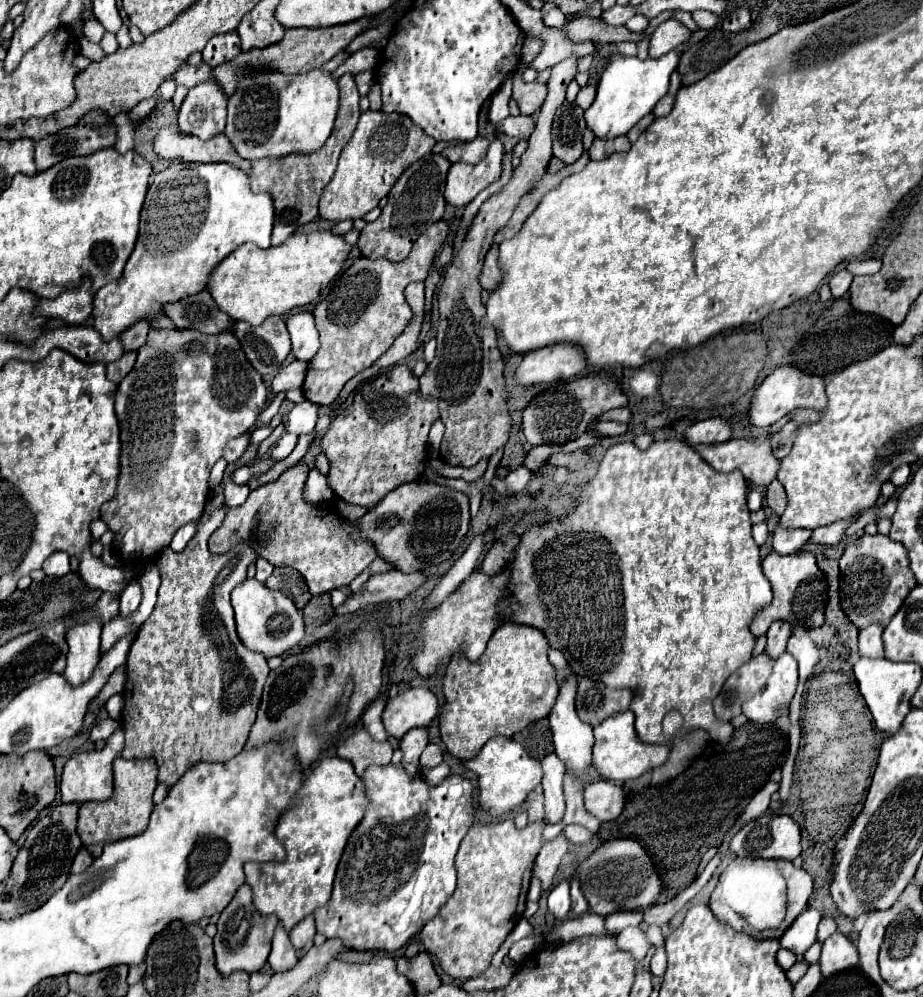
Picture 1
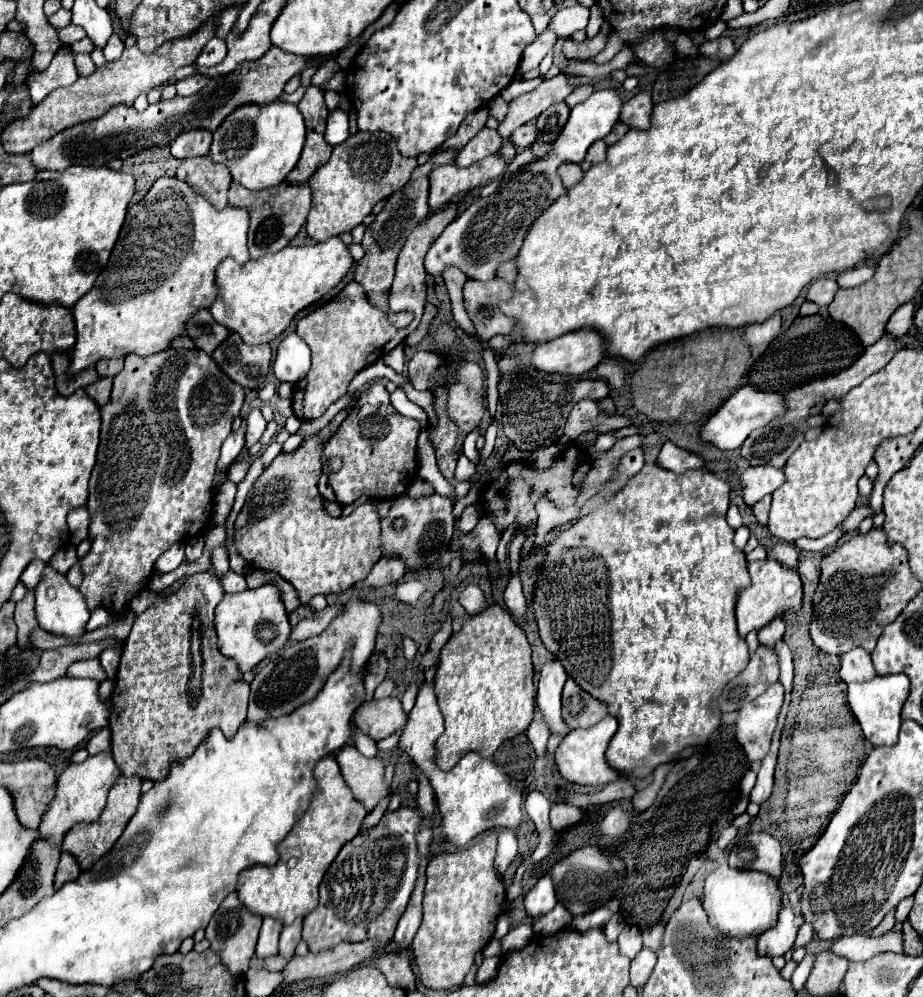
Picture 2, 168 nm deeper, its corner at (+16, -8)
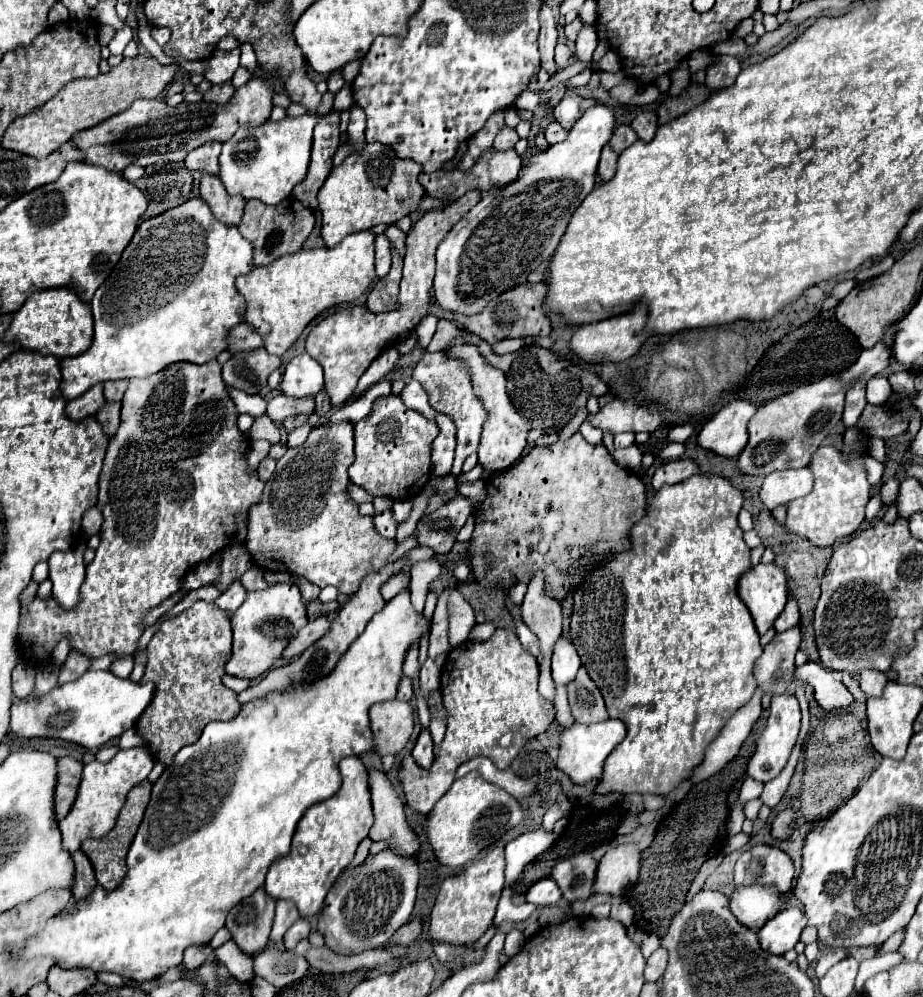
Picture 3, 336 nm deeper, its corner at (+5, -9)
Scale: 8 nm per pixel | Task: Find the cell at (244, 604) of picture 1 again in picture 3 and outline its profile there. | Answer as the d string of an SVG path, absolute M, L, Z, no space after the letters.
M273 584L265 590L249 592L245 602L231 616L233 654L225 666L227 674L249 680L261 676L283 656L283 650L291 642L293 634L297 634L305 624L307 612L295 584Z

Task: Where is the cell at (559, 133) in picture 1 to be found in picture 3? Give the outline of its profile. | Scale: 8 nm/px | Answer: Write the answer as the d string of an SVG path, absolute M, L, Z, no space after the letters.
M567 92L565 96L563 96L563 100L555 106L555 110L553 110L553 114L555 114L555 120L565 128L565 130L569 130L569 128L573 128L573 124L583 116L583 112L587 110L587 108L591 108L595 104L595 100L587 100L587 98L583 98L583 96L579 96L579 94L575 94L575 92Z

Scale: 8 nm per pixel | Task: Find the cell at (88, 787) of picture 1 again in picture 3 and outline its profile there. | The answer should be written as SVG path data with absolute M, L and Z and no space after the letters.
M145 746L119 750L105 764L97 762L97 760L93 760L91 764L85 764L75 804L73 804L71 812L59 822L59 830L63 834L63 848L73 854L79 850L79 846L85 838L103 838L115 826L117 814L125 802L127 792L149 776L149 772L153 770L153 764L155 764L155 760Z

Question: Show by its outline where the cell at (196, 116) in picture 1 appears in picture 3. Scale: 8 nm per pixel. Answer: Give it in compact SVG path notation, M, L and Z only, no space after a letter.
M207 142L185 156L185 166L189 170L219 174L219 162L217 162L219 154L221 154L221 142Z

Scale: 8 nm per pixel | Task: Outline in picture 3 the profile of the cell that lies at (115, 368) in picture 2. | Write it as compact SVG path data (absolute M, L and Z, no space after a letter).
M127 380L105 382L105 398L107 398L107 400L121 400L125 388L127 388Z

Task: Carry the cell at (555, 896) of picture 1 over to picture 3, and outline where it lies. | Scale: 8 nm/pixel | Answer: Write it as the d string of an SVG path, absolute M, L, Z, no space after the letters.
M543 878L529 888L525 898L535 906L549 906L549 904L561 902L561 890L559 886L555 886L553 878Z

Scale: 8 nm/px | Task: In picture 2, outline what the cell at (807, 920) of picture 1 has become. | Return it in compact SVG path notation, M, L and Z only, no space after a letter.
M782 907L776 925L770 927L768 931L764 931L756 939L758 955L778 957L778 955L784 955L788 949L792 949L796 933L800 929L800 923L802 921L792 913L790 907Z

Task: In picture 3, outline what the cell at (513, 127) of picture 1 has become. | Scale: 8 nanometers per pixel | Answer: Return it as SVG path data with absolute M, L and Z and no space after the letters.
M551 122L543 132L545 132L545 138L549 144L557 144L567 138L567 130L559 122Z

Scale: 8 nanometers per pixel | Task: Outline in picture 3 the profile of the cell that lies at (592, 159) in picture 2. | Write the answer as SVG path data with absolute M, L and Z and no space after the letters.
M603 146L603 152L601 152L601 160L599 160L599 176L603 182L611 180L615 176L615 170L617 170L617 154L611 150L611 146Z

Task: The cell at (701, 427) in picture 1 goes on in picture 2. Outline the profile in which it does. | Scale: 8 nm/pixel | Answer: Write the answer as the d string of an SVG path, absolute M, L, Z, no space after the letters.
M666 441L656 463L662 467L662 469L668 469L668 471L674 471L674 473L686 473L690 469L700 469L704 465L702 457L690 453L690 451L684 451L680 447L676 447L674 443Z

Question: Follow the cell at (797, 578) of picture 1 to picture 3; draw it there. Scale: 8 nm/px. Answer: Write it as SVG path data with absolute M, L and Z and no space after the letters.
M757 564L739 580L739 598L749 608L759 634L765 634L783 612L789 586L785 570L777 564Z

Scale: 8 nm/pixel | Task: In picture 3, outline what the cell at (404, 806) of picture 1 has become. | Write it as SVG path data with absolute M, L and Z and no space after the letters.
M385 848L379 854L369 854L363 864L343 870L343 874L335 880L327 892L317 932L323 934L325 944L337 954L349 956L379 948L399 926L409 922L419 878L421 866L413 856L397 854L391 848Z

